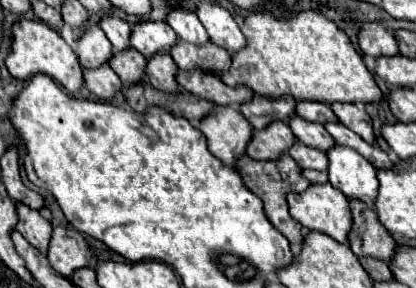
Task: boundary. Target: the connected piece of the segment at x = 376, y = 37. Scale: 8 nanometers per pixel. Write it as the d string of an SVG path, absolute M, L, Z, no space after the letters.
M364 22L358 32L358 46L366 56L394 56L398 54L394 36L378 22Z

